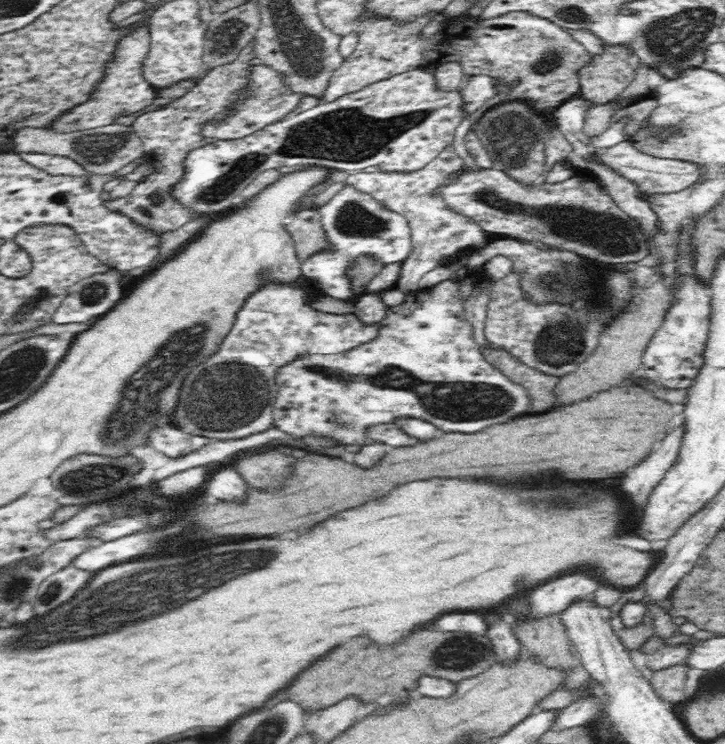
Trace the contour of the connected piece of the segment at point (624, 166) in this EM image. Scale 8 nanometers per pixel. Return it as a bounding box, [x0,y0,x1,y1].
[598,140,702,194]

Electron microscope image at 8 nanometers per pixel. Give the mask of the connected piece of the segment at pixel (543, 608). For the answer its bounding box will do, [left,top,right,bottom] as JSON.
[530,570,602,616]

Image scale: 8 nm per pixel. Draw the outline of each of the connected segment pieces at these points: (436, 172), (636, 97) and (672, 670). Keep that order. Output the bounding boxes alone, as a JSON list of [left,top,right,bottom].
[[344,144,490,294],[584,64,666,138],[650,664,690,704]]

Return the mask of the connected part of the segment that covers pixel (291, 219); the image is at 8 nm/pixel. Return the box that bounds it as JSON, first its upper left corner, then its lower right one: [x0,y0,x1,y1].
[284,210,326,260]

